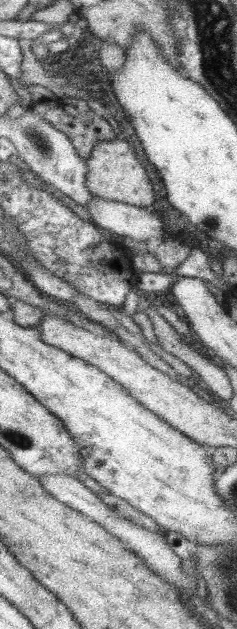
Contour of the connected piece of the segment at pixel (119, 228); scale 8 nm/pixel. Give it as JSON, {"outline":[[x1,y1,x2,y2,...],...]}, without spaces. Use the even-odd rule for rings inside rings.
{"outline":[[91,196,86,208,91,220,98,226,136,242,145,242,148,238,159,238,164,234,162,220,152,210,147,212,144,208,102,200,97,196]]}

